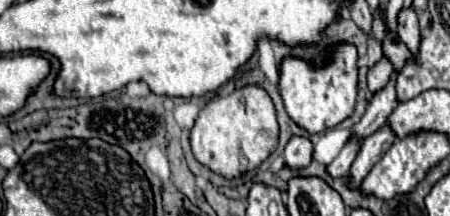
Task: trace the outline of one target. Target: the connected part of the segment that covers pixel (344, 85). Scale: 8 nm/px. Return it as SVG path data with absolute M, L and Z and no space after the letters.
M346 43L338 45L336 53L332 53L332 61L326 67L310 67L304 59L288 57L280 67L280 95L284 99L284 107L292 121L306 129L310 135L320 133L324 129L336 127L344 119L354 113L356 93L358 93L358 67L356 67L356 47Z

